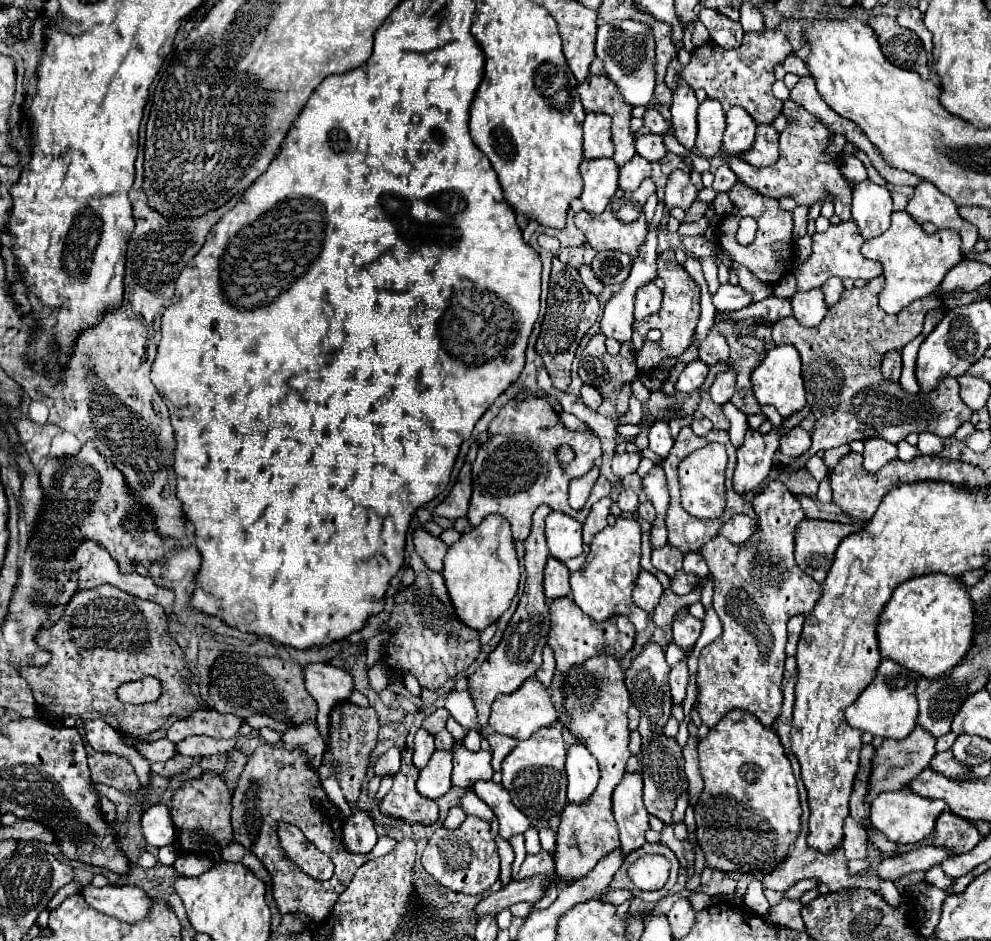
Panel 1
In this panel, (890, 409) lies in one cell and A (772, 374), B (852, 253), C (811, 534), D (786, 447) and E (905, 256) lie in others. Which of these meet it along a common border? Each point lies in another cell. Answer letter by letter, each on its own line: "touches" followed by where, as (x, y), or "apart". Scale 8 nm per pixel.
A: touches (801, 367)
B: touches (875, 276)
C: apart
D: touches (810, 445)
E: touches (899, 310)

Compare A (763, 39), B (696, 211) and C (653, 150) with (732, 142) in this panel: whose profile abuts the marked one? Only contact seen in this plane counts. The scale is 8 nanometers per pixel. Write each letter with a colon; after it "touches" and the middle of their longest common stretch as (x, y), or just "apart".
A: touches (744, 110)
B: apart
C: apart

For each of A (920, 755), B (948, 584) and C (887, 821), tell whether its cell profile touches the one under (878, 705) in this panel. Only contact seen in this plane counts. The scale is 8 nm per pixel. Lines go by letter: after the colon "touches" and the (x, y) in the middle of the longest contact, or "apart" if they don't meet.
A: touches (901, 738)
B: touches (902, 664)
C: apart

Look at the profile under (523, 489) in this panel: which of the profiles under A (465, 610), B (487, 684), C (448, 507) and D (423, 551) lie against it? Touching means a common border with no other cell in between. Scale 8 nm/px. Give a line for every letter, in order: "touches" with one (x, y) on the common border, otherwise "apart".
A: touches (502, 516)
B: touches (532, 515)
C: touches (471, 489)
D: apart

